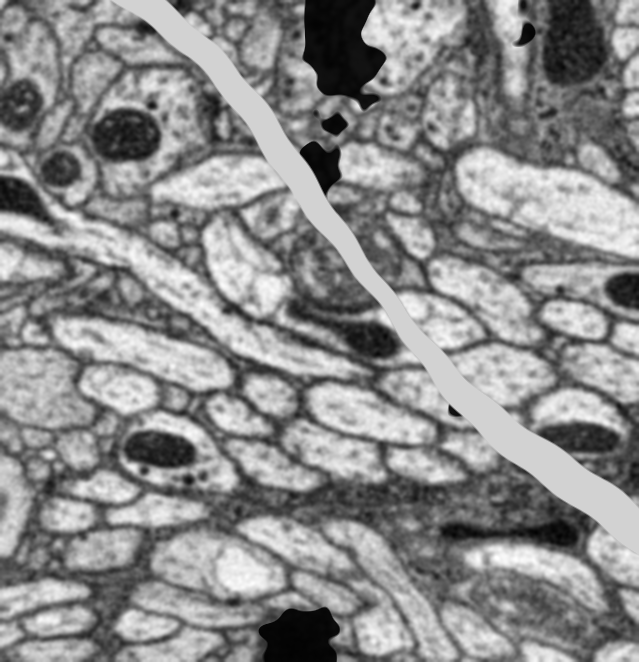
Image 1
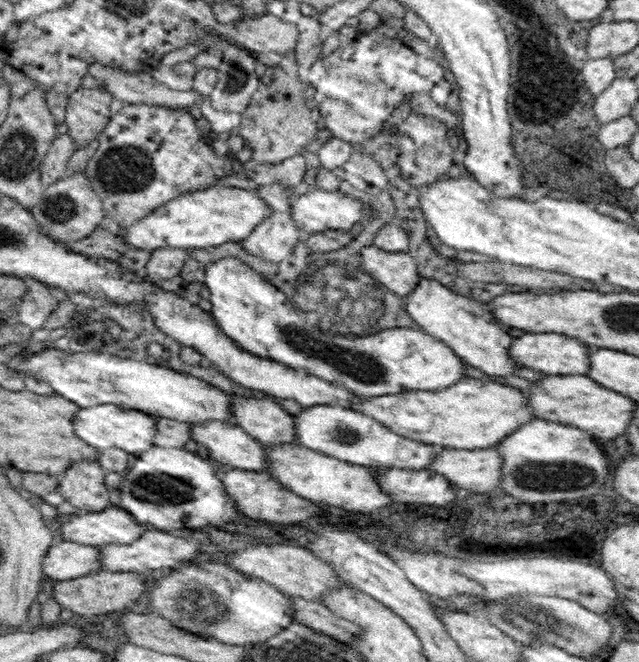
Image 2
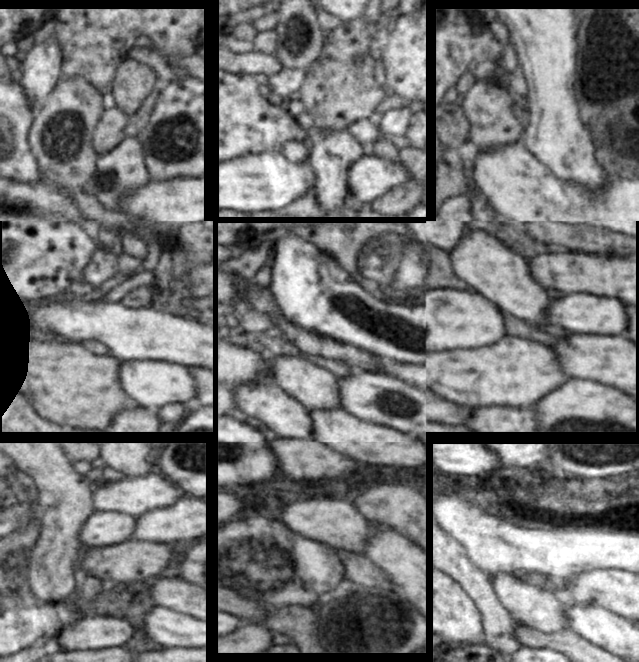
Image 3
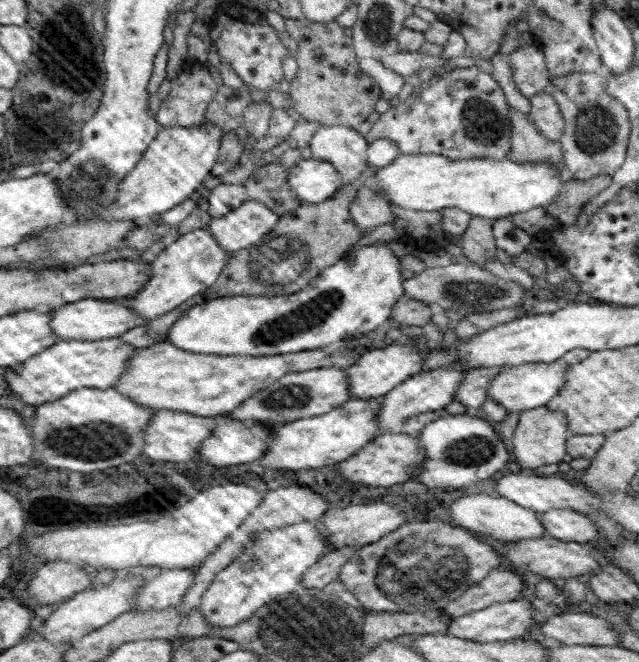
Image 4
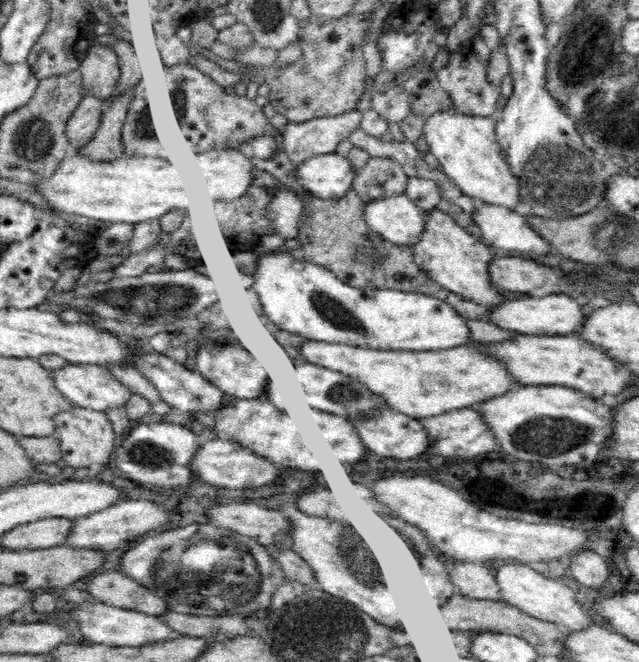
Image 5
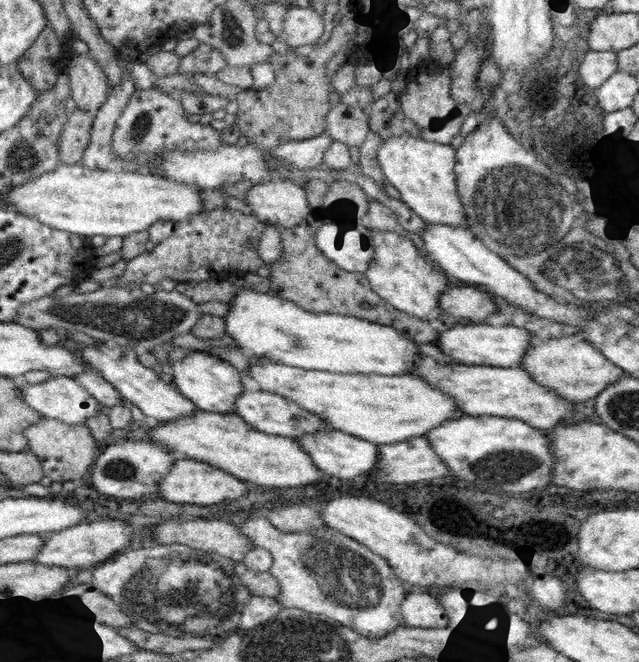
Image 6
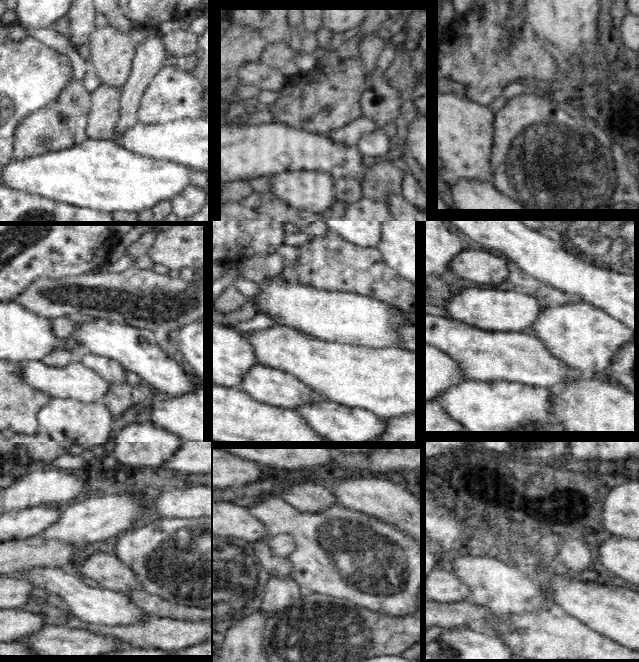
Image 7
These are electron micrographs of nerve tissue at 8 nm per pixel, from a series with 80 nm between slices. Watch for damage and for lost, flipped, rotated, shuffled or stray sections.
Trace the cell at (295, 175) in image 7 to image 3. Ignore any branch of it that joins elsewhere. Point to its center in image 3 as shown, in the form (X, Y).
(372, 177)

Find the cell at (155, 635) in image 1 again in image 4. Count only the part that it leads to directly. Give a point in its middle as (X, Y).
(502, 622)

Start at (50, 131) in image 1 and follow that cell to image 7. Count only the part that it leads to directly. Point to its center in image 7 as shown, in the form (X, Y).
(106, 101)

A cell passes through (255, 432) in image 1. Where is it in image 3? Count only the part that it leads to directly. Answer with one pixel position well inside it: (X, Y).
(268, 402)

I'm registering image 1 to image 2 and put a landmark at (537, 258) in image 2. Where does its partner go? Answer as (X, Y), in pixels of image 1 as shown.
(551, 227)

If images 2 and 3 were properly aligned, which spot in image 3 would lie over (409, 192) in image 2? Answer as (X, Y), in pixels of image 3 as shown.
(473, 168)

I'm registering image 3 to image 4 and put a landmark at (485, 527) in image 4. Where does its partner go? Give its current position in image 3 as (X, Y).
(178, 531)

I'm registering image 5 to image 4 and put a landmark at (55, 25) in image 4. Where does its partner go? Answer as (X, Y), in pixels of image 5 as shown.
(598, 19)

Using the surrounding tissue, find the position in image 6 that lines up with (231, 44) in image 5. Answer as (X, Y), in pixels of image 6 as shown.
(198, 69)

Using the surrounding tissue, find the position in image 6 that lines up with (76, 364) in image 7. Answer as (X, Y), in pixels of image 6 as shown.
(58, 380)

